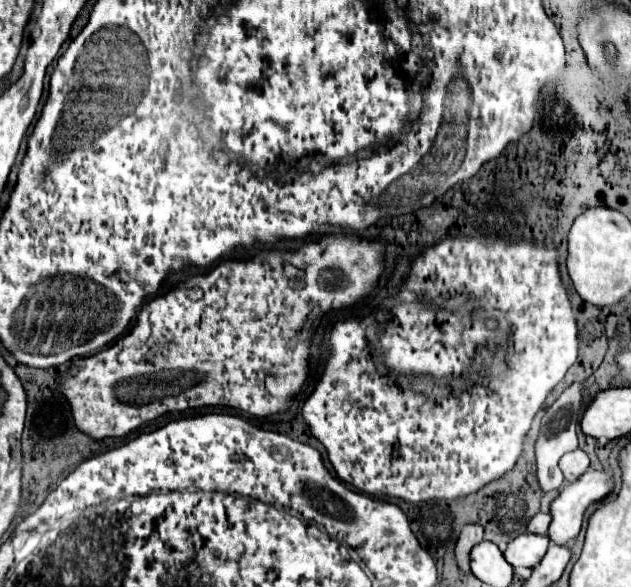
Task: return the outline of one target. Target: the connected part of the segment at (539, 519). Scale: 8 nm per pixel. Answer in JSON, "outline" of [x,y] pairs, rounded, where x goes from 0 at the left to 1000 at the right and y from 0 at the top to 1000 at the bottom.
{"outline":[[[854,872],[854,876],[848,876],[845,886],[838,889],[838,906],[867,913],[867,899],[870,899],[870,893],[873,893],[873,876],[861,876],[861,872]]]}

